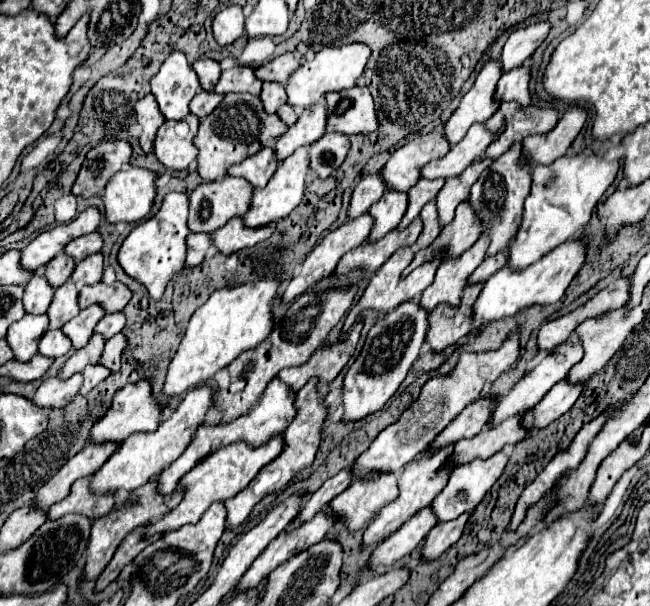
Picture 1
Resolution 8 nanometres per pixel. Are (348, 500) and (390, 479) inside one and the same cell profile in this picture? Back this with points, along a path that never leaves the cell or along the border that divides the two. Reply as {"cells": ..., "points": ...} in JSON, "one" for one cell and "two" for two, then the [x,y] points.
{"cells":"one","points":[[369,486]]}

